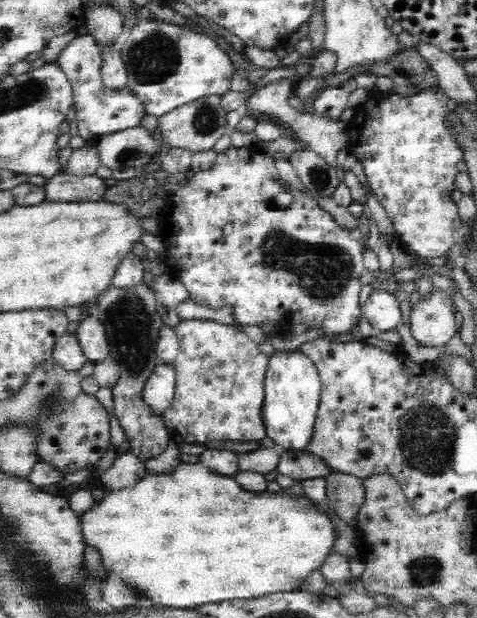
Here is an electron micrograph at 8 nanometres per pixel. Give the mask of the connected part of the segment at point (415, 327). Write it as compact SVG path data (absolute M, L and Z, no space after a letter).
M431 285L411 306L409 327L413 338L427 347L447 344L457 332L455 311L451 294Z

